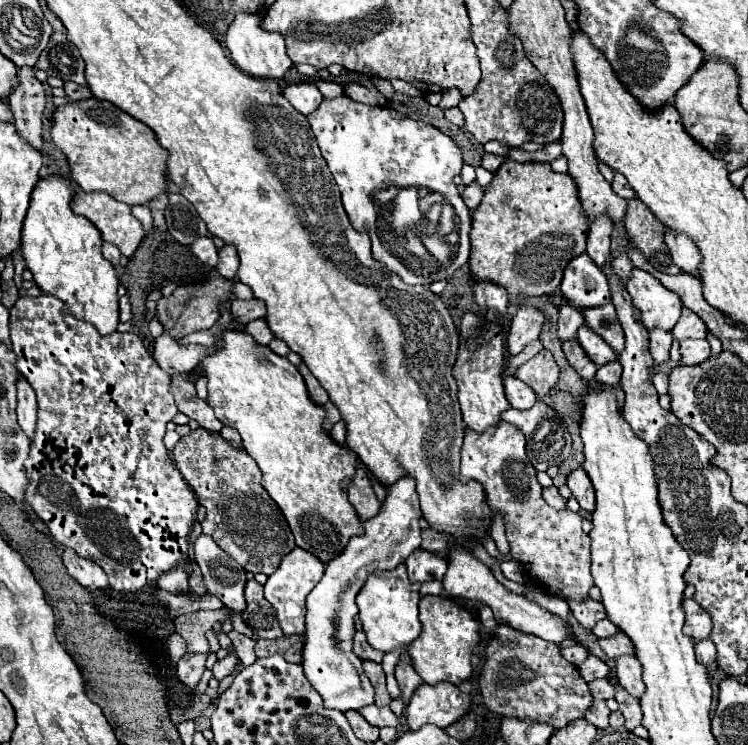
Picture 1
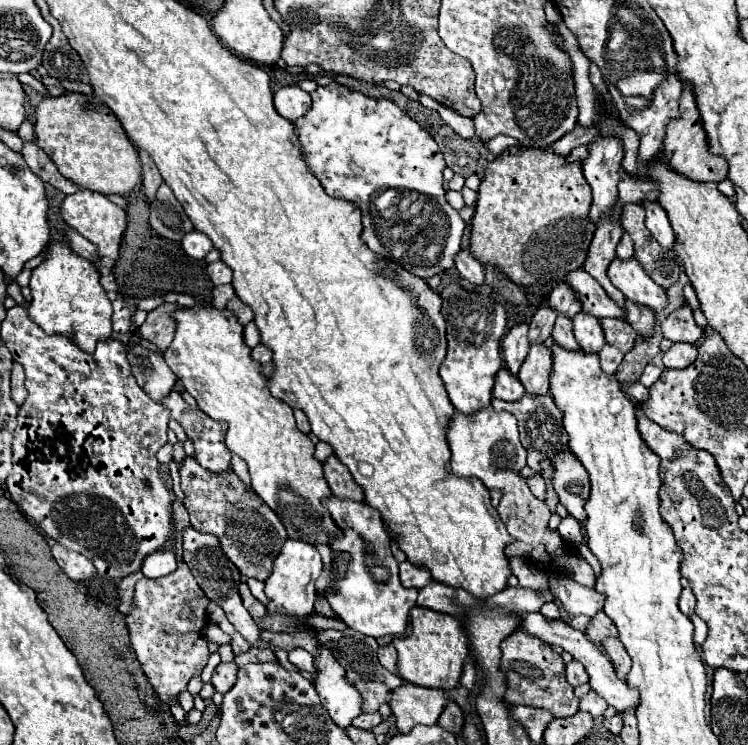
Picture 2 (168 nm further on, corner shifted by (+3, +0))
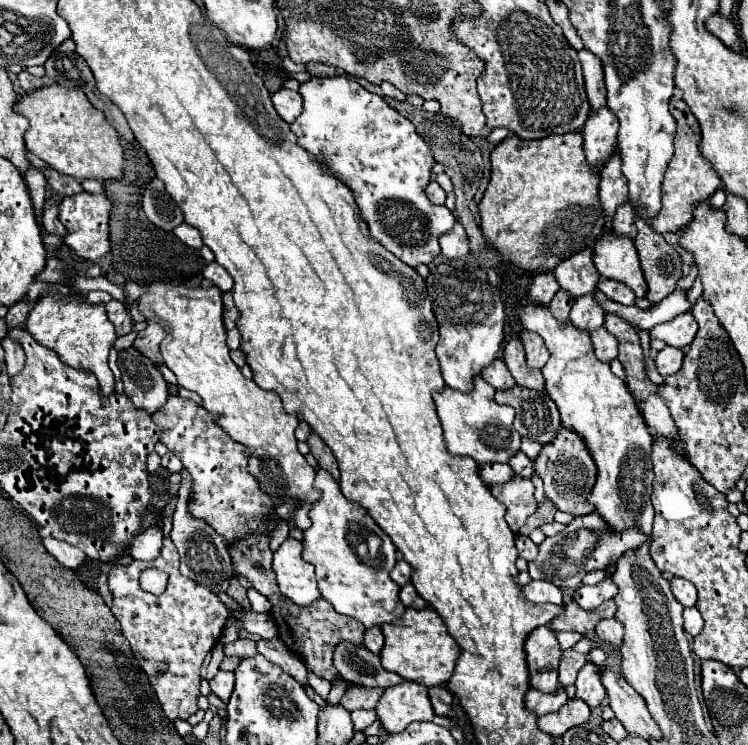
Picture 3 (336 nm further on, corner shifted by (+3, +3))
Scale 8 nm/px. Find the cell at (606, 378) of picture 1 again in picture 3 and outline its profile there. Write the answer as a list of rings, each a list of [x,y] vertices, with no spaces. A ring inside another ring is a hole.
[[[605,327],[591,331],[591,341],[593,341],[593,347],[595,347],[595,355],[601,361],[609,363],[611,359],[617,357],[617,339]]]

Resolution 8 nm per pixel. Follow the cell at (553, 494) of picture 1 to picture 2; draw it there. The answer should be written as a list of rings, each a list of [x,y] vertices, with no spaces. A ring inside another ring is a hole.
[[[533,476],[533,478],[527,478],[527,484],[531,488],[531,492],[539,498],[539,500],[545,500],[545,482],[541,476]]]

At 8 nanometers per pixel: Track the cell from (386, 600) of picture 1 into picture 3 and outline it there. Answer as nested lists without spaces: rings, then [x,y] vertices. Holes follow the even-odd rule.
[[[317,469],[315,487],[321,491],[321,499],[309,509],[311,527],[303,531],[303,559],[315,567],[321,595],[341,615],[355,617],[365,627],[395,621],[406,607],[399,599],[399,587],[389,577],[395,567],[393,541],[363,507],[343,497],[339,483],[325,469]],[[353,527],[355,533],[351,533]]]

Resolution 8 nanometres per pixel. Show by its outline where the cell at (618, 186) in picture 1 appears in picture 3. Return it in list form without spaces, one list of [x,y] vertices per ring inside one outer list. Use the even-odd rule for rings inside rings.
[[[673,99],[669,103],[669,109],[677,121],[677,131],[675,131],[675,139],[673,139],[675,155],[669,161],[664,173],[663,185],[661,185],[661,209],[657,216],[649,221],[650,226],[657,233],[679,233],[681,229],[685,229],[693,217],[695,205],[709,199],[721,187],[721,177],[715,173],[713,165],[699,151],[701,129],[699,129],[699,121],[691,113],[689,105],[681,99],[679,101]]]

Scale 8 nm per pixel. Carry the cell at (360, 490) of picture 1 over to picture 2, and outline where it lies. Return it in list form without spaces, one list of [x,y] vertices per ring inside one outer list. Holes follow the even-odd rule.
[[[329,456],[323,462],[323,470],[325,470],[325,478],[331,486],[331,492],[343,500],[355,500],[355,502],[365,502],[363,496],[363,488],[353,480],[351,472],[347,470],[345,464],[341,464],[341,460],[337,456]]]

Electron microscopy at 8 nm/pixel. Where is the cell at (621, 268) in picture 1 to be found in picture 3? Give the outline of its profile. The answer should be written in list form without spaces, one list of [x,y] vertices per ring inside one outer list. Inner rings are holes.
[[[627,201],[623,205],[619,205],[619,209],[615,211],[615,217],[613,217],[613,231],[617,235],[625,235],[629,239],[633,239],[637,235],[637,229],[635,229],[635,207]]]

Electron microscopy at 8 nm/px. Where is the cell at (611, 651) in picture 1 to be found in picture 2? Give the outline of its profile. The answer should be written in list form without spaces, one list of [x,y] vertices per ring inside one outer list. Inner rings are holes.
[[[599,612],[599,616],[595,616],[595,618],[591,620],[591,624],[589,624],[589,628],[587,628],[585,634],[587,634],[589,640],[595,642],[597,646],[599,646],[603,640],[607,640],[607,638],[619,638],[619,632],[617,632],[615,624],[613,624],[603,612]]]

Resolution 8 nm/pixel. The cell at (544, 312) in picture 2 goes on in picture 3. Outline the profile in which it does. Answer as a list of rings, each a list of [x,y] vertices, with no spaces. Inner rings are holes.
[[[545,271],[545,273],[535,275],[535,279],[531,283],[531,289],[529,289],[529,299],[535,301],[535,303],[549,305],[551,303],[551,297],[557,291],[559,291],[559,283],[555,281],[553,271]]]

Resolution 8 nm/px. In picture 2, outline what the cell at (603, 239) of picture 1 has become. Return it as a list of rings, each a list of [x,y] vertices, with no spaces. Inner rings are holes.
[[[595,136],[589,146],[591,154],[583,162],[583,174],[593,190],[593,206],[589,218],[597,224],[601,218],[607,218],[617,202],[617,184],[621,180],[621,158],[623,144],[617,138]]]

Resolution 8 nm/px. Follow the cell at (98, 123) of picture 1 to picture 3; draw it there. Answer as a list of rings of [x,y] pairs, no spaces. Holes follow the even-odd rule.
[[[57,83],[49,87],[43,85],[23,95],[15,105],[15,113],[29,119],[31,127],[25,133],[27,149],[59,173],[99,181],[113,181],[121,177],[125,163],[121,139],[107,123],[105,115],[89,103],[81,89],[67,89]]]

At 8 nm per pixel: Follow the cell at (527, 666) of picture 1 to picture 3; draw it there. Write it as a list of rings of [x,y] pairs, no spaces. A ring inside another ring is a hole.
[[[547,625],[537,627],[525,641],[525,653],[531,687],[541,689],[543,693],[553,693],[559,689],[557,667],[561,659],[561,647],[555,631]]]

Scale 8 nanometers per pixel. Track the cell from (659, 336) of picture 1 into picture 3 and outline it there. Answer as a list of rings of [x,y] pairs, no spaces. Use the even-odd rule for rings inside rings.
[[[599,279],[597,289],[603,291],[611,301],[615,303],[623,303],[623,305],[633,305],[635,303],[635,295],[631,293],[631,289],[627,289],[627,285],[619,283],[619,281],[611,281],[611,279]]]

